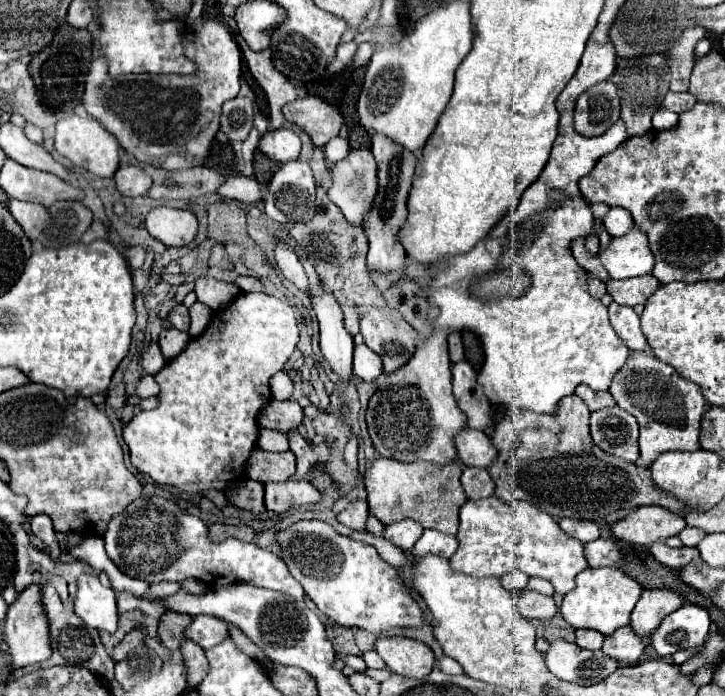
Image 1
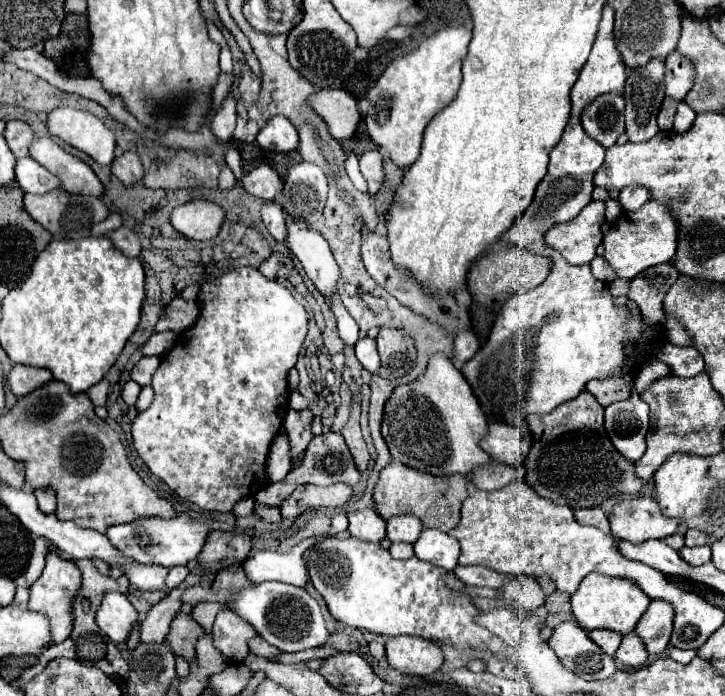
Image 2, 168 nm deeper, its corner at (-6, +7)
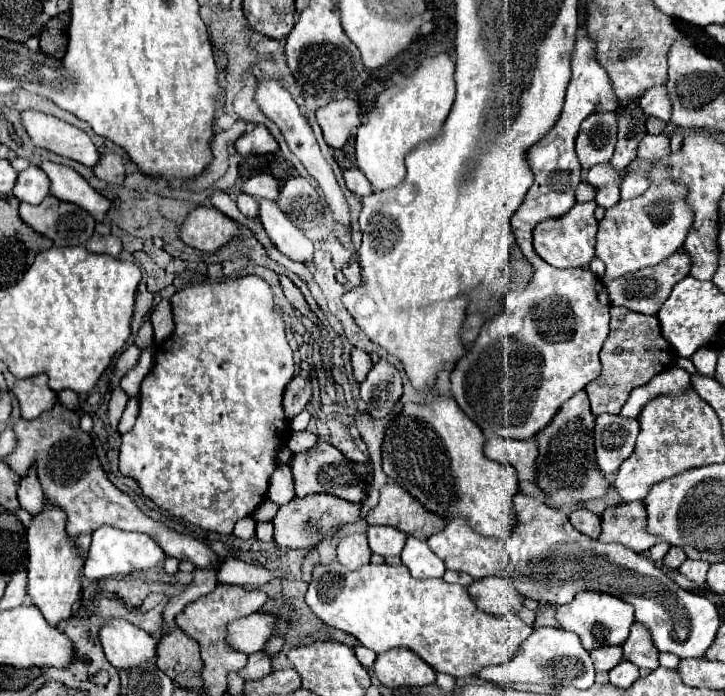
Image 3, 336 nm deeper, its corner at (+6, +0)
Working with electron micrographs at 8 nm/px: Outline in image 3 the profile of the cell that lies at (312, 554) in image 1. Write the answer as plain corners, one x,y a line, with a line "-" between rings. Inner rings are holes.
334,561
328,565
318,565
312,577
314,579
308,587
306,603
324,623
354,635
364,647
376,653
384,653
394,647
406,647
424,659
436,673
448,673
460,679
476,677
482,667
500,665
512,659
512,655
518,653
520,643
532,633
532,627
526,625
518,615
506,615
498,619
482,613
466,593
466,587
446,583
444,579
414,579
404,565
392,567
386,563
368,563
358,571
348,571

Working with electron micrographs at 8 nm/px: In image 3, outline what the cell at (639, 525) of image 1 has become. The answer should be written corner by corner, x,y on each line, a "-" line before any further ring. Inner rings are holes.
620,503
608,507
602,515
600,543
622,543
636,553
648,551
662,539
646,531
646,507
644,503

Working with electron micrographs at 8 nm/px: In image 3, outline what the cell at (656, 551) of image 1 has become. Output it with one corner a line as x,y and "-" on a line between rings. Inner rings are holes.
686,559
682,565
680,565
680,573
694,581
696,583
696,589
702,589
706,585
706,573
708,573
708,563
706,561
692,561
692,559

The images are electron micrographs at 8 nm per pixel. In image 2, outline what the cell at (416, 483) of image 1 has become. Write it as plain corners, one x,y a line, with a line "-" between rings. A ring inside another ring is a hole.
390,462
382,468
378,484
374,488
374,508
376,512
388,520
398,514
414,514
422,520
424,528
438,528
442,532
450,532
460,522
460,508
468,498
468,482
460,474
452,476
432,476
428,472
420,472
416,468
408,468
400,462

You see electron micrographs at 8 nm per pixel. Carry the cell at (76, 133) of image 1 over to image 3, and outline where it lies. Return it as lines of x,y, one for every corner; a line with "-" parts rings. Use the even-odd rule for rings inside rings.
22,111
20,121
36,147
48,149
56,155
80,161
86,167
94,167
100,159
92,139
78,127
42,111

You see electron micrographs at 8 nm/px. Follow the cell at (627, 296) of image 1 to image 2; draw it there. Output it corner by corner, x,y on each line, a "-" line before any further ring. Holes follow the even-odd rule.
668,262
656,268
648,268
648,276
640,274
632,278
628,298
640,306
642,318
648,324
664,326
666,316
662,312
662,300
678,276
678,270
672,268
672,262

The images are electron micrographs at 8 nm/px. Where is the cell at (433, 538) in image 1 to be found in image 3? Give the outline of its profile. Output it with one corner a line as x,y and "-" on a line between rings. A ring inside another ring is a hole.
416,537
406,539
406,547
402,551
402,563
408,567
408,571
416,579
442,577
446,571
444,561
430,551
426,541
420,541

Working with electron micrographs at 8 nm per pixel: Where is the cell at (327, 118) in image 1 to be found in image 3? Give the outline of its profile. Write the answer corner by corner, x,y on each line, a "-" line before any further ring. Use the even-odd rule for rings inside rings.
354,99
332,101
316,111
324,139
332,149
342,149
350,133
362,125
360,105

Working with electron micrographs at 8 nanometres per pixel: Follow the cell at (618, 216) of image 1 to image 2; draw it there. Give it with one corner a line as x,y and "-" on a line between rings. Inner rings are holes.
628,186
620,190
620,196
618,196
618,202
626,212
640,210
648,200
650,200
650,192
644,186

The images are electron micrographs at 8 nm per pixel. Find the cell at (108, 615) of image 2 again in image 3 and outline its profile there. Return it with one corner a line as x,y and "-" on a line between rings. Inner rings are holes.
110,619
100,629
100,641
106,653
106,659
118,671
130,671
140,663
146,663
156,655
158,639
138,629
136,625
124,619

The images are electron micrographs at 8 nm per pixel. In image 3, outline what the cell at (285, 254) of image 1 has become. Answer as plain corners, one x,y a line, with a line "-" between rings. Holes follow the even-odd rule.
238,193
238,209
246,215
246,217
258,217
258,203
254,197
246,195
246,193

